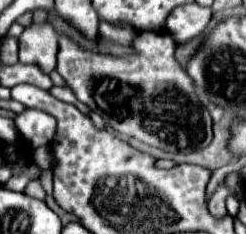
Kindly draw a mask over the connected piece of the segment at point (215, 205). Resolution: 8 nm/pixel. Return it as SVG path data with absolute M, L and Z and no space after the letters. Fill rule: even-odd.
M220 184L220 186L216 188L216 192L212 194L212 198L210 198L210 202L208 202L208 212L210 212L214 218L224 218L224 216L226 216L224 200L226 200L228 194L230 194L230 188L224 186L224 184Z

